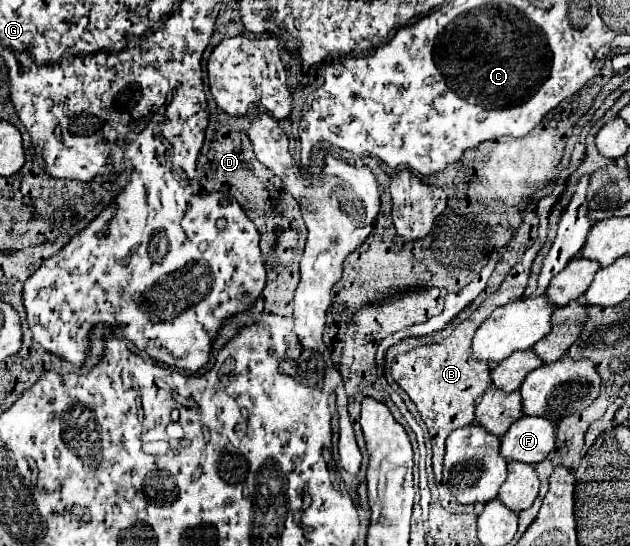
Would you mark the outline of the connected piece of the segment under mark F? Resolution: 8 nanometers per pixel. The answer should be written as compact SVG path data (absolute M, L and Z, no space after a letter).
M523 416L501 436L501 456L525 464L537 464L555 448L555 426L547 418Z

